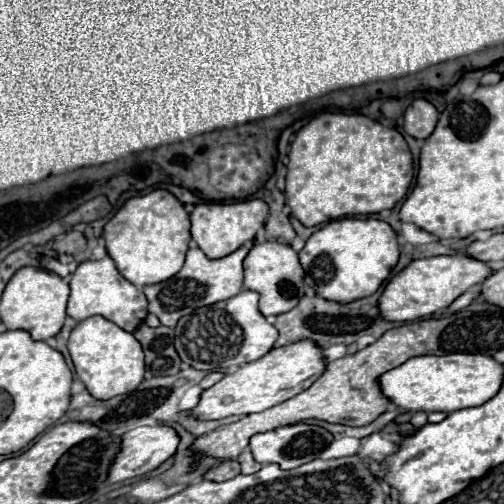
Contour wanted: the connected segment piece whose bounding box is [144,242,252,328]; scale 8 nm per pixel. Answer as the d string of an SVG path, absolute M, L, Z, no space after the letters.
M246 242L244 246L240 246L236 252L224 256L224 258L216 258L210 260L198 246L192 246L186 254L186 262L182 266L182 270L172 276L166 282L160 284L150 284L144 286L144 294L148 298L148 312L156 314L158 320L164 326L176 326L176 322L186 316L192 314L192 310L200 308L200 306L210 306L216 304L220 300L228 300L232 296L236 296L242 290L242 260L246 258L248 250L252 248L252 242Z

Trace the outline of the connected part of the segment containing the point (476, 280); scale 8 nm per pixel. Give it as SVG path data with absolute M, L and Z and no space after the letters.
M464 254L412 260L404 270L394 274L384 286L378 298L380 316L390 322L412 322L420 318L430 318L434 312L450 306L452 300L456 300L470 286L480 284L484 278L488 278L488 274L492 274L492 270L484 262L464 258Z

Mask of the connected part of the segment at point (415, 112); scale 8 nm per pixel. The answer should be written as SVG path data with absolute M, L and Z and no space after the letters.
M424 98L414 100L404 112L404 130L414 138L428 138L438 122L438 110Z

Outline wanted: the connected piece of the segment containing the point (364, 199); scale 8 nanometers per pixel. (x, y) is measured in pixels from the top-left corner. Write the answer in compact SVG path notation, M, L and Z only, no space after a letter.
M318 114L298 130L288 160L284 196L304 226L390 210L406 196L414 178L412 154L404 136L362 114Z

